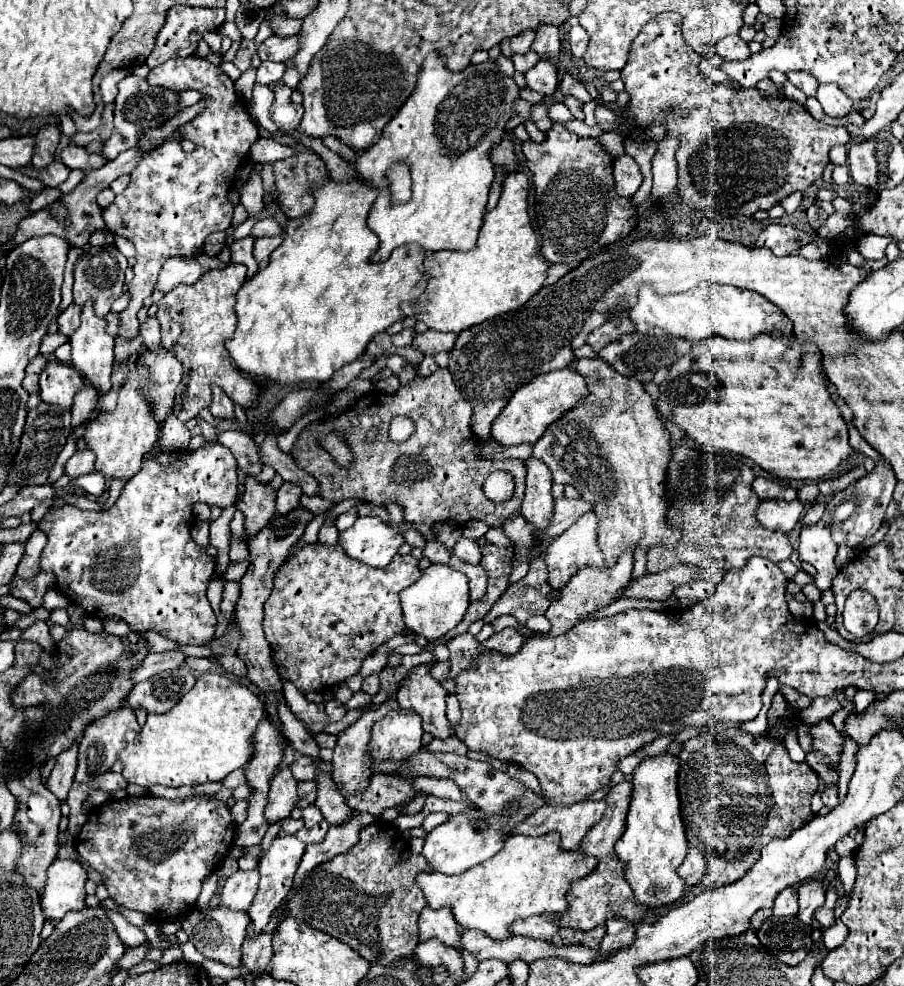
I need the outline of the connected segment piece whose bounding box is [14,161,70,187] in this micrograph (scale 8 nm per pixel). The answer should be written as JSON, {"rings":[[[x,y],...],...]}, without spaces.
{"rings":[[[52,161],[44,169],[36,169],[36,167],[28,165],[28,167],[20,167],[20,169],[14,169],[14,171],[24,173],[26,177],[38,179],[46,187],[58,187],[60,183],[64,183],[68,179],[68,173],[70,173],[70,169],[64,163],[58,163],[58,161]]]}

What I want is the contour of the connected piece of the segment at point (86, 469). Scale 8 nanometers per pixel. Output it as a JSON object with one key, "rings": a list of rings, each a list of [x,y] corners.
{"rings":[[[82,449],[78,453],[74,453],[68,463],[64,465],[64,473],[68,477],[80,477],[80,475],[86,475],[86,473],[92,473],[94,471],[94,453],[90,449]]]}

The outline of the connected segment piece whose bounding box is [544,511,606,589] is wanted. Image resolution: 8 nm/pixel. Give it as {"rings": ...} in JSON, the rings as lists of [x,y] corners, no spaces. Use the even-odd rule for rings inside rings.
{"rings":[[[588,511],[570,529],[566,529],[560,537],[556,537],[554,541],[548,543],[544,563],[548,569],[548,583],[552,589],[562,589],[568,583],[568,579],[584,567],[598,567],[598,569],[606,567],[604,555],[600,553],[600,547],[596,543],[598,541],[596,527],[598,527],[598,517],[594,511]]]}

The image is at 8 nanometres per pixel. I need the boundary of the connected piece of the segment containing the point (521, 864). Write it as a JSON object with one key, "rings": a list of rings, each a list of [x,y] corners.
{"rings":[[[558,833],[542,837],[514,835],[502,851],[466,873],[420,873],[416,881],[432,909],[450,905],[456,921],[464,929],[484,931],[492,939],[506,939],[516,919],[536,913],[562,913],[568,907],[564,897],[570,891],[570,883],[592,873],[596,865],[596,857],[588,857],[582,851],[562,851]]]}

